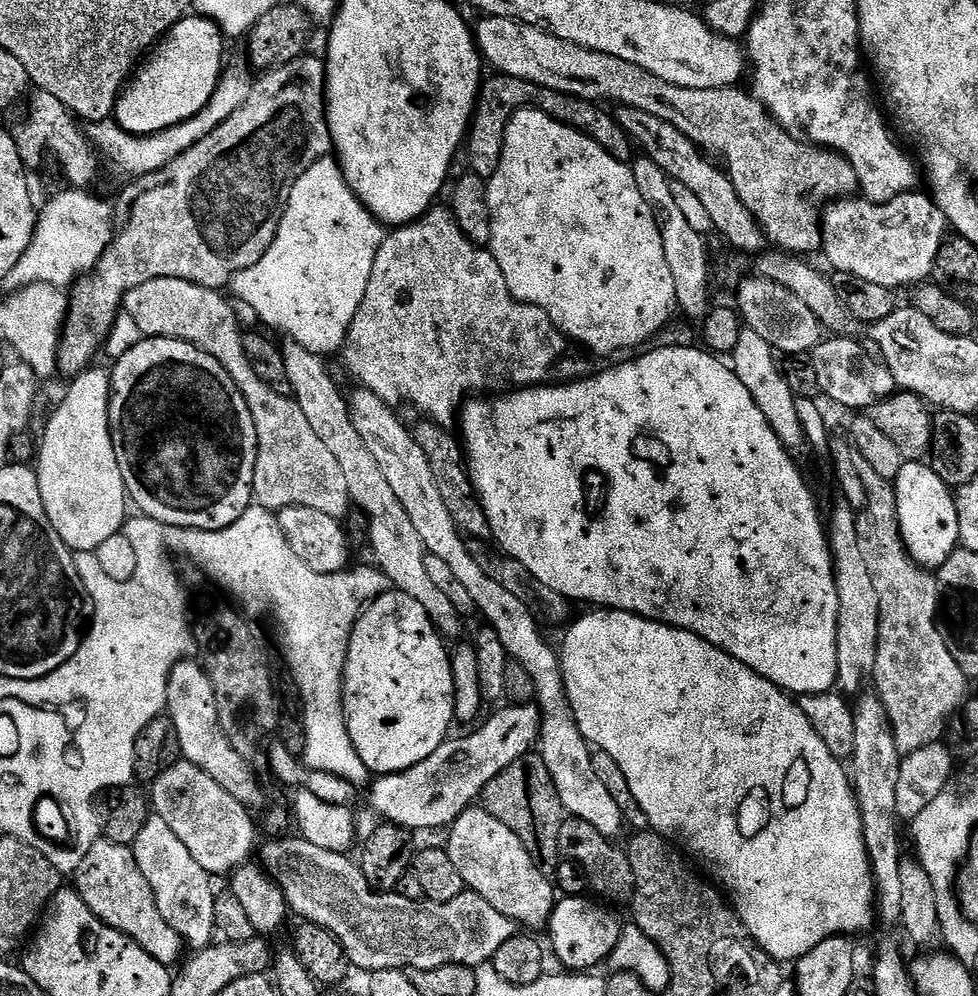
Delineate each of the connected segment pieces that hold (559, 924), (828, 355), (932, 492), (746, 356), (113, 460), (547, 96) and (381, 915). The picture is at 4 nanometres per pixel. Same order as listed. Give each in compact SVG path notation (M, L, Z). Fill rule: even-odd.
M587 895L565 896L557 899L556 907L552 909L552 917L548 919L546 933L548 940L552 943L550 952L557 956L565 969L573 973L587 973L596 970L599 964L611 957L614 946L618 946L618 938L622 921L611 912L603 903L595 899L587 900ZM600 903L600 904L595 904Z
M848 336L825 339L810 353L810 359L814 374L818 374L818 386L825 397L829 396L834 403L844 408L866 410L897 391L896 379L871 351L868 353L852 339Z
M904 462L895 478L894 487L900 533L908 553L923 568L936 570L960 544L958 510L953 489L942 482L936 471L924 462Z
M746 326L741 329L738 346L730 356L730 364L736 377L750 392L758 410L765 415L766 422L769 422L770 428L774 430L775 436L782 442L784 448L794 452L797 451L796 448L804 446L806 442L804 427L801 425L801 419L798 418L797 398L786 380L782 378L775 349Z
M93 366L73 380L66 396L51 416L36 465L43 506L58 536L78 554L96 548L121 533L128 495L109 432L111 375Z
M492 74L480 86L480 99L476 102L476 113L472 115L472 126L466 137L466 152L468 148L468 168L474 175L489 181L500 165L500 155L504 149L504 131L508 129L508 121L513 114L522 109L536 108L546 113L560 124L578 130L586 138L598 142L602 150L606 150L616 160L631 161L634 156L634 141L622 130L611 111L603 112L599 103L583 100L570 94L562 94L554 90L546 90L542 86L534 86L522 78ZM633 152L633 153L632 153Z
M297 838L297 840L272 840L264 848L265 865L263 864L263 867L266 869L268 875L272 877L275 884L282 890L289 909L291 909L295 915L297 912L297 914L301 916L299 918L301 921L309 924L317 924L320 927L324 927L326 931L329 931L337 942L339 942L342 950L348 957L349 965L351 965L353 969L365 968L365 973L368 974L378 971L390 971L392 969L407 970L417 968L418 970L434 970L438 966L450 966L451 964L461 964L467 968L476 969L480 964L489 963L489 961L493 959L493 956L498 953L498 950L501 949L512 936L517 935L518 925L516 921L506 918L506 914L498 914L498 910L494 910L494 906L490 906L490 902L486 902L486 898L482 898L476 892L465 890L458 898L454 898L450 902L442 902L441 904L438 902L430 902L426 899L411 901L409 898L398 896L395 891L376 892L366 882L359 863L357 863L353 857L351 860L350 857L351 855L343 852L322 850L322 846L314 846L314 842L303 838Z

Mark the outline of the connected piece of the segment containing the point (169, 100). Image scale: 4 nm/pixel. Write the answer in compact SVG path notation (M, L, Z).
M195 14L165 32L116 98L114 119L120 129L131 136L152 136L194 118L210 102L219 82L226 61L224 43L226 37L219 26Z

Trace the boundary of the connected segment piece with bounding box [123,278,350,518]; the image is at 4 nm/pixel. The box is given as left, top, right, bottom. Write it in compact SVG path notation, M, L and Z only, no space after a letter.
M158 278L138 286L128 292L124 300L123 311L128 312L130 319L136 323L136 328L145 337L161 336L167 340L181 340L200 348L206 354L210 354L221 366L234 378L238 390L246 398L250 406L250 414L254 418L254 430L258 438L256 447L256 465L254 466L254 482L252 483L252 495L259 507L269 510L281 510L288 507L309 507L320 510L325 514L344 518L350 509L348 487L346 478L342 474L342 466L338 466L338 458L330 454L330 450L322 443L322 438L314 434L314 426L302 414L302 406L298 406L292 396L283 396L276 392L246 362L246 350L242 327L236 321L236 312L223 300L221 293L215 288L203 288L197 284L191 284L178 278Z

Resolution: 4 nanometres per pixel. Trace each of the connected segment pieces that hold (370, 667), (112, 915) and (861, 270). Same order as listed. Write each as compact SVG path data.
M397 590L383 592L361 611L352 628L352 637L348 643L348 653L344 663L344 717L354 750L358 750L358 758L362 758L369 773L381 777L410 770L410 766L418 766L418 762L426 762L426 758L430 758L430 754L434 754L434 750L438 750L438 746L442 746L444 741L449 739L451 732L448 731L452 726L454 727L454 678L451 674L452 658L449 649L444 649L444 645L446 645L445 638L437 631L426 610L422 608L421 603L410 598L409 594Z
M107 838L87 845L82 862L75 870L74 879L74 891L106 926L126 934L135 944L142 946L150 958L166 966L172 966L179 958L182 949L180 936L162 918L150 890L150 882L146 882L142 870L138 870L138 862L129 845L116 844Z
M913 190L902 196L895 196L886 204L874 204L871 200L863 198L835 201L823 209L822 227L824 230L822 256L833 264L831 267L835 271L854 274L865 282L875 282L877 286L908 290L913 286L923 285L931 277L932 267L936 265L938 258L938 250L944 245L950 225L931 195L924 193L923 196L920 190Z

